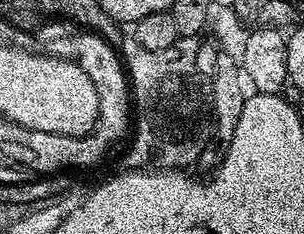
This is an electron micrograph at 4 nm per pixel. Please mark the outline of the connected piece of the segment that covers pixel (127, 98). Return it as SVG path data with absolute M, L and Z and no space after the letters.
M57 20L45 24L40 28L37 40L40 51L72 60L88 74L98 95L99 118L96 122L101 124L101 136L105 136L105 144L118 145L120 139L128 135L133 114L130 80L120 53L97 32L82 29L72 21Z

